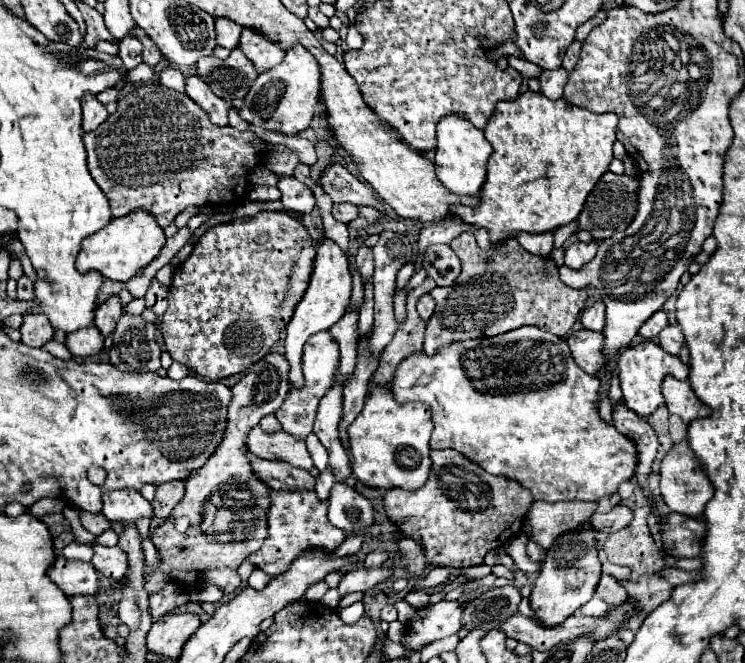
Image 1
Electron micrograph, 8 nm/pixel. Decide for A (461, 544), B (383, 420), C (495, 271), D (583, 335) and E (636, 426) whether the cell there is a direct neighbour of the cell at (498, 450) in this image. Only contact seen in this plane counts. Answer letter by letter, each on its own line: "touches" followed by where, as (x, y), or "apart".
A: touches (486, 470)
B: touches (420, 403)
C: touches (495, 335)
D: touches (575, 360)
E: touches (633, 442)

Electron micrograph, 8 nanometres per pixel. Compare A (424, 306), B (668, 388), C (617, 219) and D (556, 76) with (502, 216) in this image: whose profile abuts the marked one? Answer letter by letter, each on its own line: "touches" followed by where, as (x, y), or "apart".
A: apart
B: apart
C: touches (589, 193)
D: touches (549, 97)

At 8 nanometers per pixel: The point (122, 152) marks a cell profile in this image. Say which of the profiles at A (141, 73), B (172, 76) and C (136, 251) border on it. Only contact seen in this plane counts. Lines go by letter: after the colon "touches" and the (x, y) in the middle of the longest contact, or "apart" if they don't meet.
A: touches (142, 84)
B: touches (170, 87)
C: touches (142, 209)

